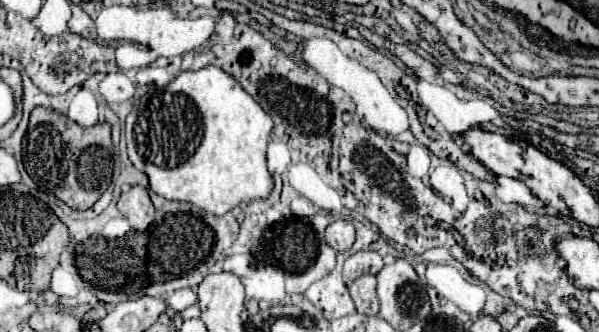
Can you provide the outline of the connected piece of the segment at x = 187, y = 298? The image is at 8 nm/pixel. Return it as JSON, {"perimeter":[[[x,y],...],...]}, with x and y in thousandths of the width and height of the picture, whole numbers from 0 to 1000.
{"perimeter":[[[301,870],[294,883],[287,883],[277,913],[270,913],[274,931],[290,931],[290,937],[304,937],[311,925],[317,925],[321,913],[327,913],[327,883],[321,870]]]}

